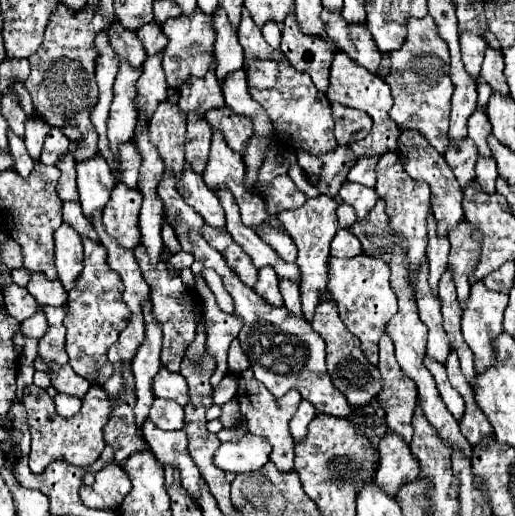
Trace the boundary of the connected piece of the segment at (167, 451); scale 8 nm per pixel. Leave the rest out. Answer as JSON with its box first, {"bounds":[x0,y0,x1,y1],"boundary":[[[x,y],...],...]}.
{"bounds":[143,417,201,499],"boundary":[[[149,417],[145,421],[145,433],[143,433],[145,441],[149,443],[153,455],[157,457],[159,463],[167,465],[177,465],[181,471],[181,485],[197,499],[199,495],[199,483],[201,483],[201,475],[199,469],[195,467],[189,451],[187,451],[187,435],[185,431],[163,431],[159,427],[155,427]]]}

